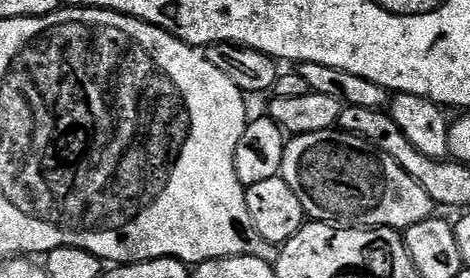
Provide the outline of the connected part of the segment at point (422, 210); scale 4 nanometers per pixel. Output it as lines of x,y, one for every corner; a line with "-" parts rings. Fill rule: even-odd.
333,129
291,136
284,144
279,178
294,189
309,220
354,227
391,227
401,233
418,221
433,218
432,199
382,149
349,131

